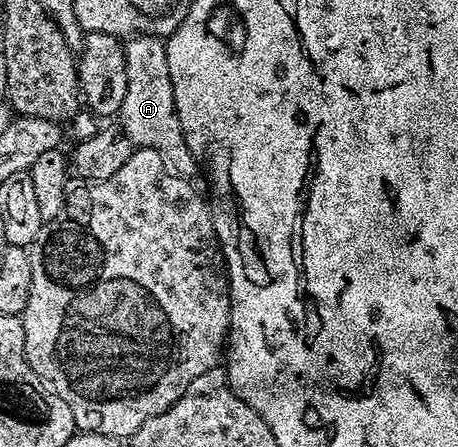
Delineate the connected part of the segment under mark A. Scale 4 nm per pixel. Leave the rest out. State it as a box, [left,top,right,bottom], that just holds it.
[117,35,197,179]

